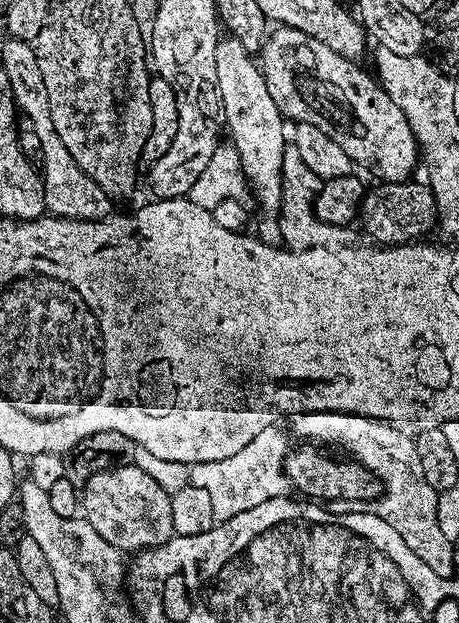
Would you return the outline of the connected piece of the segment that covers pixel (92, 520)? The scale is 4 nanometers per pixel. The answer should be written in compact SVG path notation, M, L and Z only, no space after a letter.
M135 464L117 465L114 469L105 469L92 475L92 479L88 479L86 484L81 486L80 509L84 514L84 520L96 527L97 533L103 539L108 539L108 543L112 543L112 547L116 547L123 555L137 555L143 549L155 549L166 545L171 537L175 536L171 494L166 493L164 487L160 487L160 483L156 483L156 479L148 475L148 471Z

